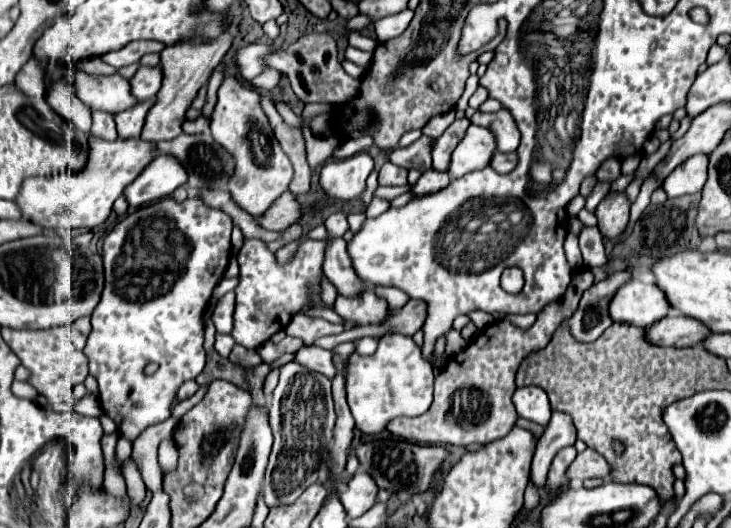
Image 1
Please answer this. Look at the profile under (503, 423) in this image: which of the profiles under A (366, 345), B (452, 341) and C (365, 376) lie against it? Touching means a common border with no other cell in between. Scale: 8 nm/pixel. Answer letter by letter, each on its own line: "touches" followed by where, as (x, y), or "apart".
A: apart
B: touches (459, 351)
C: touches (416, 415)

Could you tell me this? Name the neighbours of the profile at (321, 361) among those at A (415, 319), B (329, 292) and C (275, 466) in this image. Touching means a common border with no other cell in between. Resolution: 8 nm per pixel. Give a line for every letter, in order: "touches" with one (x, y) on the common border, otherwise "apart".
A: touches (322, 347)
B: apart
C: touches (311, 370)

